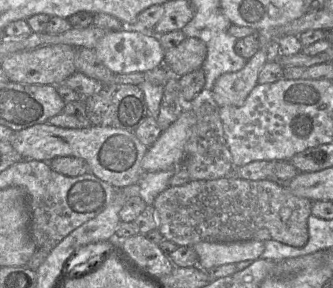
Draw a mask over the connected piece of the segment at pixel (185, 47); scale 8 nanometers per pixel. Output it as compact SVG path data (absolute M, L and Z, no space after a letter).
M185 38L174 48L165 50L163 65L172 76L181 77L202 67L207 56L207 46L199 38Z

